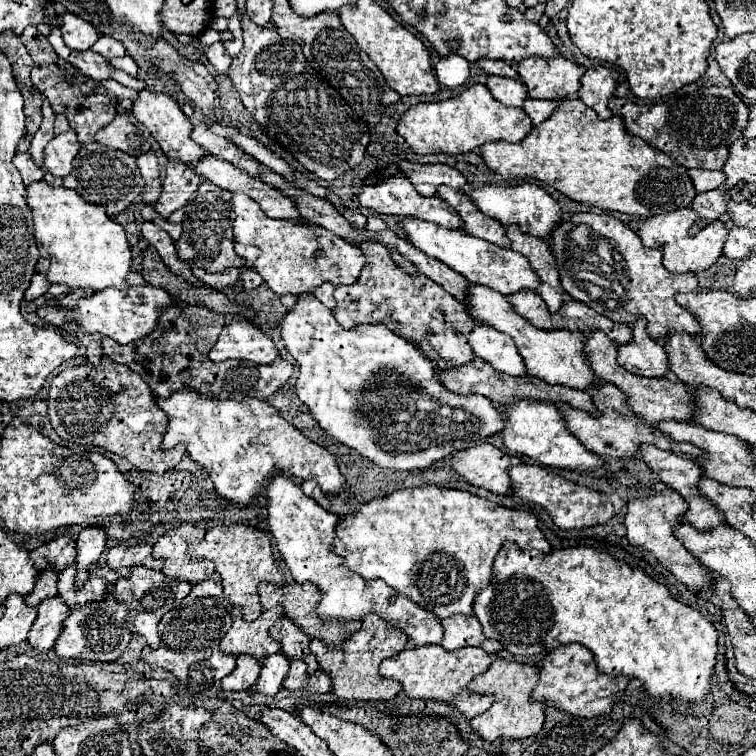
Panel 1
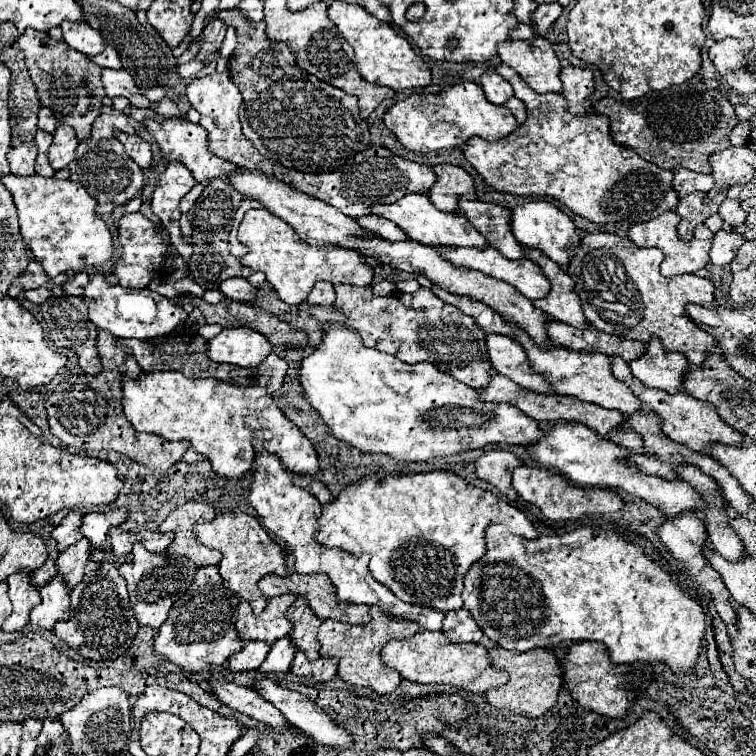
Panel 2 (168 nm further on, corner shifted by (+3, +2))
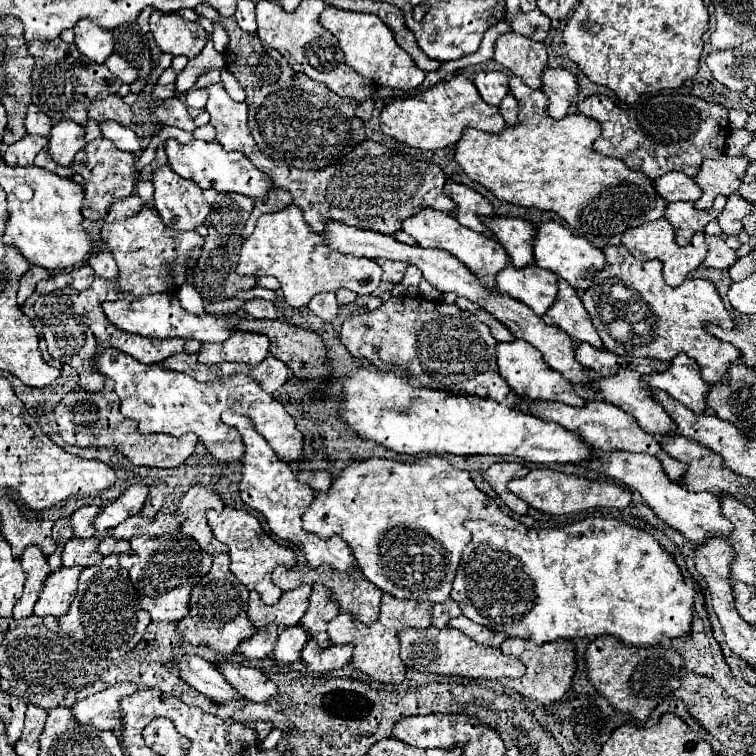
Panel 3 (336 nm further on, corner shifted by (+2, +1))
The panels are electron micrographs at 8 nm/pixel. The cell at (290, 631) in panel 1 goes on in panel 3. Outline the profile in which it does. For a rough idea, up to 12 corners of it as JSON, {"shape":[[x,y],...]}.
{"shape":[[313,585],[309,609],[301,619],[319,647],[331,645],[327,623],[339,615],[331,591]]}

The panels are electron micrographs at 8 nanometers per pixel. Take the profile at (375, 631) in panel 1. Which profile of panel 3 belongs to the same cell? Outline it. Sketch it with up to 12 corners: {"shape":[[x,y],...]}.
{"shape":[[383,593],[379,621],[329,621],[331,643],[353,643],[353,665],[401,683],[399,629],[431,627],[427,601]]}

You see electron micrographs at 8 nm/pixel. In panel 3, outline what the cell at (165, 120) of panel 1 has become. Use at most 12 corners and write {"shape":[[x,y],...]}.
{"shape":[[169,139],[169,167],[201,189],[267,199],[271,179],[219,143]]}

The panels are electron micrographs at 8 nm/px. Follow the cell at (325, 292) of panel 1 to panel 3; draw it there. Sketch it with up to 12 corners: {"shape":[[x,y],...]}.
{"shape":[[319,293],[307,307],[327,323],[339,315],[335,293]]}

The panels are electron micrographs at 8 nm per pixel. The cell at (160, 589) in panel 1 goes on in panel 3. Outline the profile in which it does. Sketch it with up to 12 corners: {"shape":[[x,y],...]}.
{"shape":[[181,531],[119,563],[153,621],[179,621],[211,555]]}

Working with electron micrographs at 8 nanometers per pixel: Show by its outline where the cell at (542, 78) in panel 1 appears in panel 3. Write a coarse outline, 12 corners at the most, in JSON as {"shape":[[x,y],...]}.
{"shape":[[507,31],[497,37],[493,59],[541,87],[547,49]]}

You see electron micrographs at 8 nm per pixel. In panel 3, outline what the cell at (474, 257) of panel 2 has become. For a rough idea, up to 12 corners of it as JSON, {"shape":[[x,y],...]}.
{"shape":[[507,265],[497,291],[543,317],[557,299],[559,277],[537,265]]}

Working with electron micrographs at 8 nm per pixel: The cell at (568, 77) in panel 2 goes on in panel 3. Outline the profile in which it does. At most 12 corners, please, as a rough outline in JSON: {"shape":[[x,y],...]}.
{"shape":[[545,69],[549,117],[563,119],[579,91],[565,69]]}

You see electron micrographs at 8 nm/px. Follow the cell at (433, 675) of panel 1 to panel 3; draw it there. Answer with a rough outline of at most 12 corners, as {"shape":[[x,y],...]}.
{"shape":[[445,627],[399,633],[421,673],[521,677],[519,659]]}

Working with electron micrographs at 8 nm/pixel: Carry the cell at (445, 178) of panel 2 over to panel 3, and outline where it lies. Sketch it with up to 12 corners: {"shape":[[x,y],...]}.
{"shape":[[447,181],[445,195],[457,203],[455,219],[485,233],[481,217],[493,207],[467,185]]}

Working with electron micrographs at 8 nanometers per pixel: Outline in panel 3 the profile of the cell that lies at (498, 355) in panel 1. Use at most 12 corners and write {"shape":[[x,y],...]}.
{"shape":[[527,341],[497,345],[497,365],[525,401],[583,407],[573,385]]}

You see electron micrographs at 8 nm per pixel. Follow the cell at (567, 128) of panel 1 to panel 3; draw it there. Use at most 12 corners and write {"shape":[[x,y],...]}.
{"shape":[[509,81],[517,123],[465,129],[455,161],[497,199],[575,233],[621,235],[667,203],[593,151],[601,127],[547,115]]}

